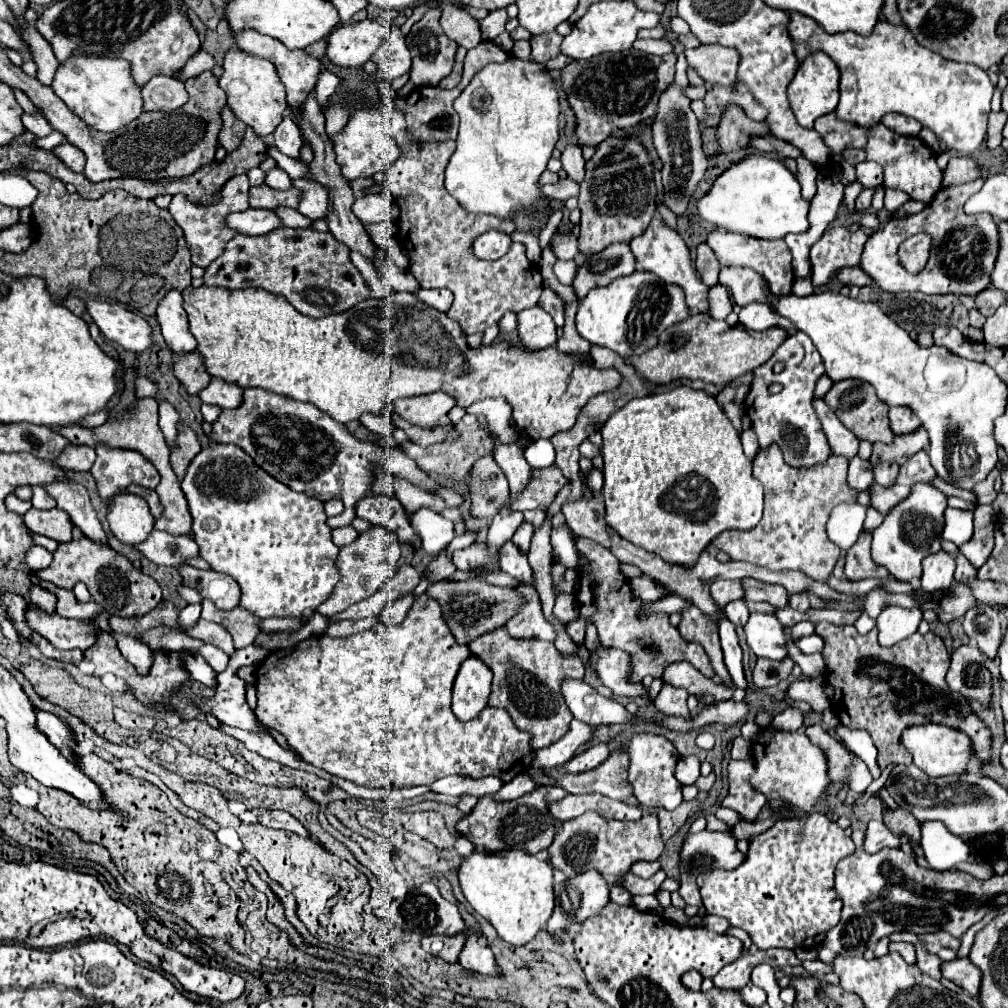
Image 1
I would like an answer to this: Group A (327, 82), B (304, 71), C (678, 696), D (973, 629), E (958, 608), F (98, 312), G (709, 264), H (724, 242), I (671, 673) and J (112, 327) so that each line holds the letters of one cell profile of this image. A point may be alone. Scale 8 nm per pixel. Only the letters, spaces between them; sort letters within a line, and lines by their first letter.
A
B
C
D
E
F J
G
H
I

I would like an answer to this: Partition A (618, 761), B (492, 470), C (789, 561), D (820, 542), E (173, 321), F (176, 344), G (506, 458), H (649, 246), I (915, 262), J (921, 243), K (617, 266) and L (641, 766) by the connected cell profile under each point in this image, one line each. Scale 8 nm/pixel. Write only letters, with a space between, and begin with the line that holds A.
A
B
C D
E F
G
H
I J
K
L

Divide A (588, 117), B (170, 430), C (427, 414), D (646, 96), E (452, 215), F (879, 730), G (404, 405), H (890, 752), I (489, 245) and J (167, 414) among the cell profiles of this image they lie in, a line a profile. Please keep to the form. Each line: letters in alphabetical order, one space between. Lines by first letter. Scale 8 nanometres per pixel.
A D
B J
C G
E
F H
I

